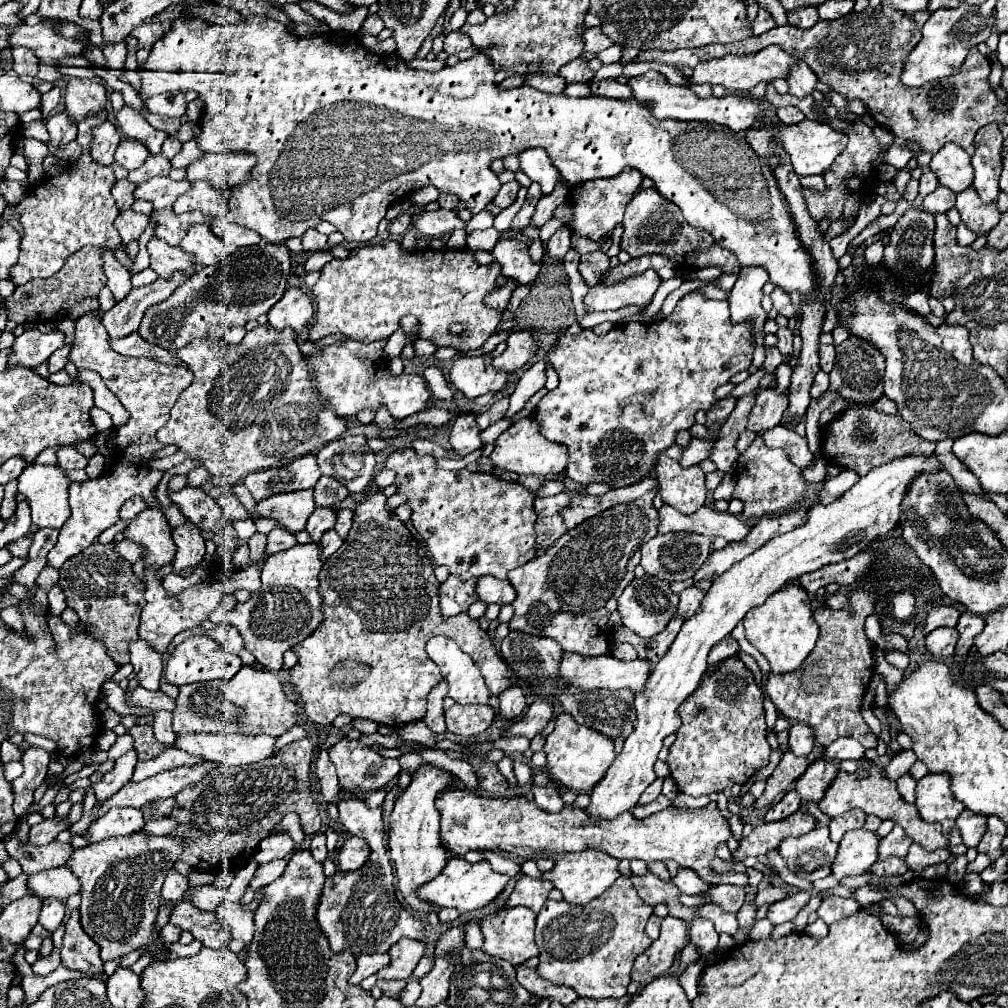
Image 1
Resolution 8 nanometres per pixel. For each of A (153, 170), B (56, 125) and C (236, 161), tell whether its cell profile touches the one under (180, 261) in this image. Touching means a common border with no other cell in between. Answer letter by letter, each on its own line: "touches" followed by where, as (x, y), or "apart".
A: apart
B: apart
C: apart

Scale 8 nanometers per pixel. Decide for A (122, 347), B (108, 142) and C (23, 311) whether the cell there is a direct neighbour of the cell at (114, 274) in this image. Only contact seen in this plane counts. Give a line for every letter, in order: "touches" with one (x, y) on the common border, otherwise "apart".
A: apart
B: apart
C: touches (103, 267)

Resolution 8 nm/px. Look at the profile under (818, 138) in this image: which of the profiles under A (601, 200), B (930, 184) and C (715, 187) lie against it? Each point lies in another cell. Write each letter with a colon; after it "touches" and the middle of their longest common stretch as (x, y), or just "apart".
A: apart
B: apart
C: touches (756, 152)

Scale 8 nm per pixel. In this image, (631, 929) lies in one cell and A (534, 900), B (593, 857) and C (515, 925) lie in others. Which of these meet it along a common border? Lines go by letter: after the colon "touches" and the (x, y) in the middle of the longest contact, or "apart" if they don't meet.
A: touches (542, 906)
B: touches (595, 897)
C: touches (533, 936)

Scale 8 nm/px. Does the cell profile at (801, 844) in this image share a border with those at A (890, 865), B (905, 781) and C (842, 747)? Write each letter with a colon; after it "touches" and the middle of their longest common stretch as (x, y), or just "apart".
A: apart
B: apart
C: apart

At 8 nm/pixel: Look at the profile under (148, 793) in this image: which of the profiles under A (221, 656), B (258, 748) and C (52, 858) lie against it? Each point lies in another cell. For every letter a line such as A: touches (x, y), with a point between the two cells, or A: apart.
A: apart
B: touches (213, 761)
C: apart

